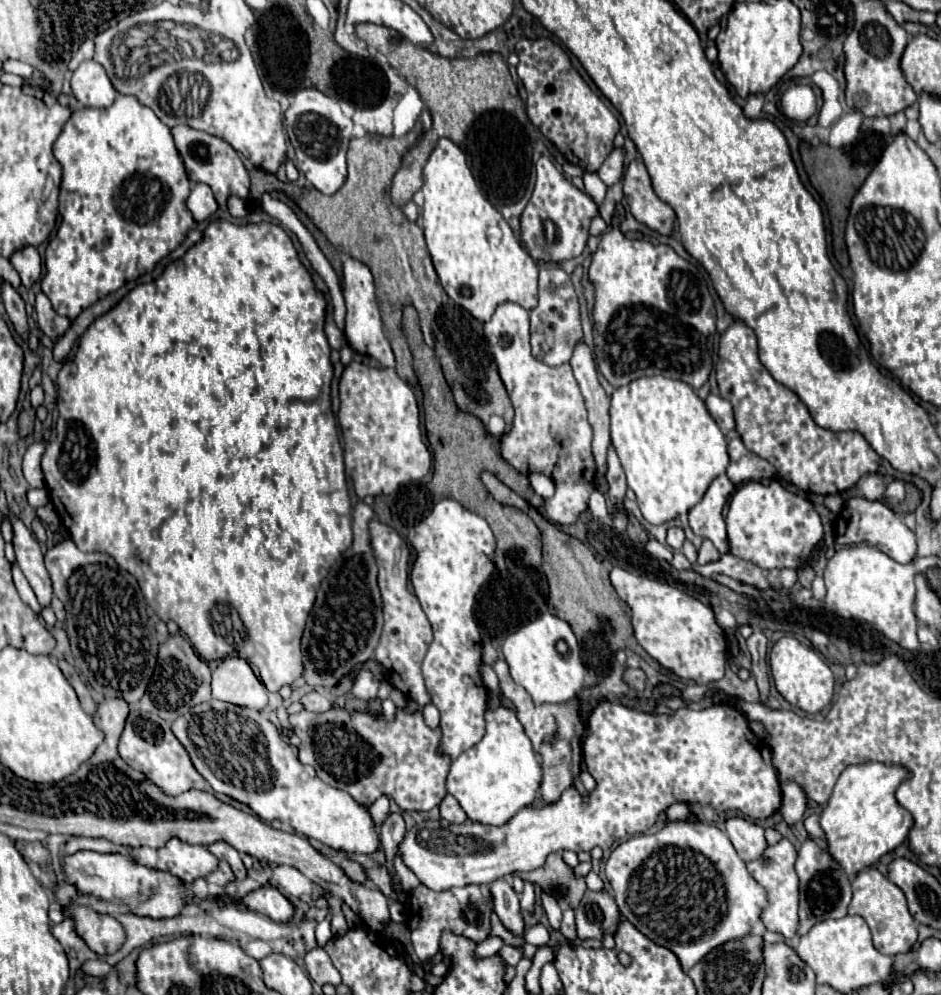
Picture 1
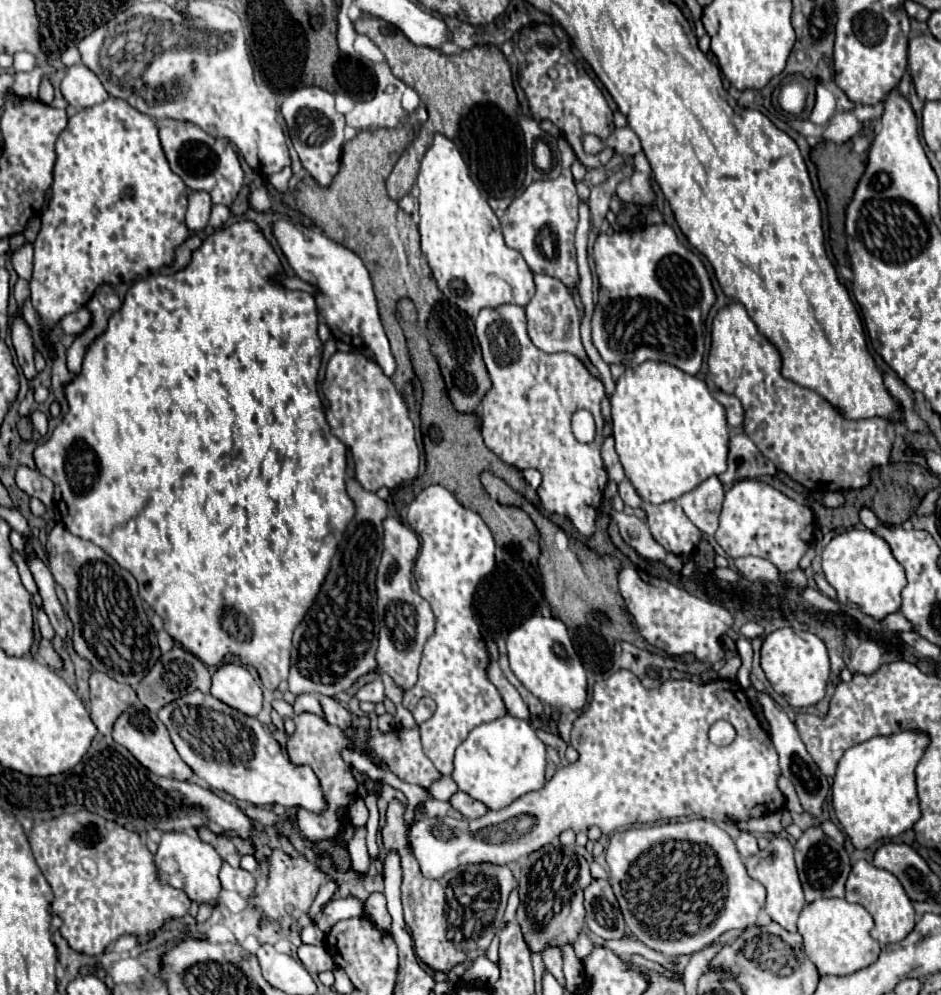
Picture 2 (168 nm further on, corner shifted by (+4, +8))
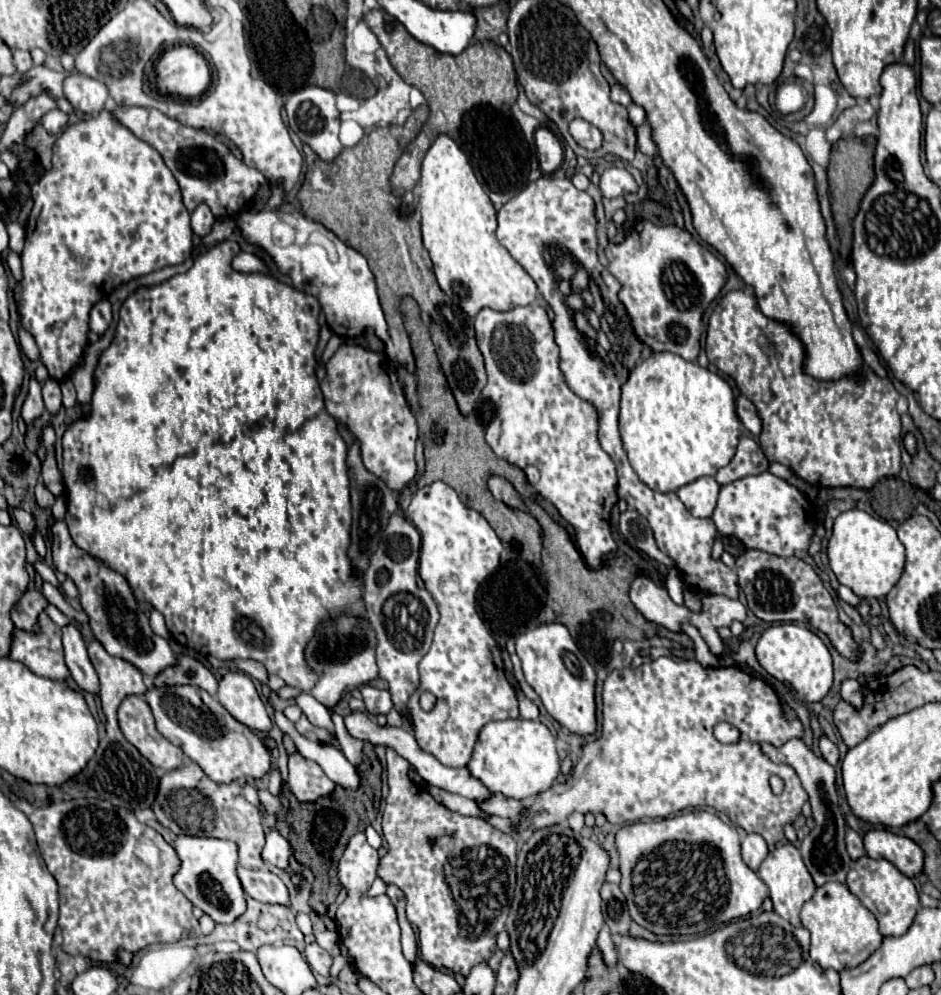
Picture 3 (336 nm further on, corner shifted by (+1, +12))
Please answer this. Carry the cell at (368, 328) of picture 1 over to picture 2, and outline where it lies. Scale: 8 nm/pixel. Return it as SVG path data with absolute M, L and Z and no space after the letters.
M275 221L273 233L297 277L301 277L307 283L315 283L319 287L319 295L315 295L317 307L327 327L331 329L333 337L347 343L353 349L361 347L371 349L377 365L383 369L385 375L391 377L395 371L395 359L391 355L389 341L377 313L377 301L374 289L371 287L369 271L359 259L359 255L355 255L341 243L335 243L333 239L315 233L313 229L303 227L301 223Z

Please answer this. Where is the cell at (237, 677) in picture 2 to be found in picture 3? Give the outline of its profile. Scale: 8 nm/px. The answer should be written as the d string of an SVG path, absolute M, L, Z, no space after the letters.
M228 671L218 687L218 701L242 725L254 733L268 733L272 719L262 703L254 681L240 671Z

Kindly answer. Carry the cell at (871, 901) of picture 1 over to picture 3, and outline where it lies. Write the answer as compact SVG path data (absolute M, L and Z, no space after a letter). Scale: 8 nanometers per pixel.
M862 855L854 867L848 873L848 887L850 891L864 903L864 907L868 907L874 917L878 919L880 925L880 933L882 935L904 935L908 931L908 927L912 925L916 911L918 911L918 891L914 887L914 881L906 875L902 875L892 863L888 863L886 859L870 859L868 855Z

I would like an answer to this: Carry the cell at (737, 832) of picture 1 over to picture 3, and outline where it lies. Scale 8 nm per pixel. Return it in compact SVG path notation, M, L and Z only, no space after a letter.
M748 833L742 839L742 859L752 871L758 871L760 863L766 859L766 855L768 855L768 845L758 833Z

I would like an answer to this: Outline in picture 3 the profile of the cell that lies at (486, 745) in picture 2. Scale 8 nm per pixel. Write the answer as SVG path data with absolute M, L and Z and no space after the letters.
M504 719L484 725L468 767L492 793L502 793L512 799L532 799L550 789L560 775L560 757L556 753L556 739L544 723Z

